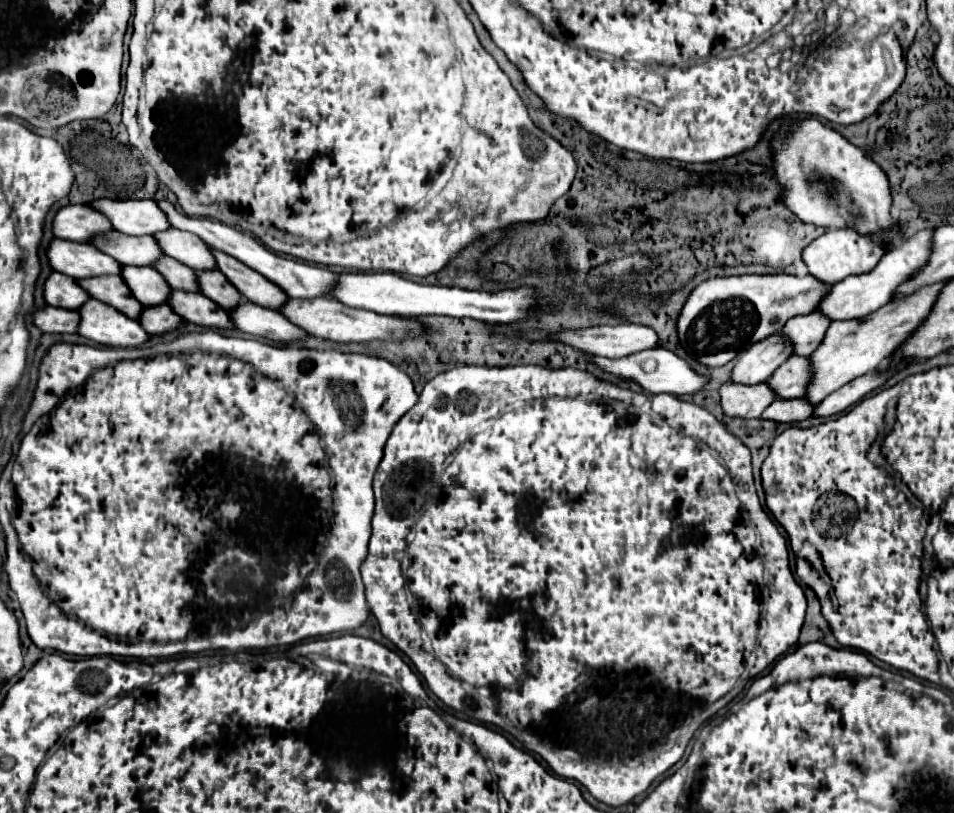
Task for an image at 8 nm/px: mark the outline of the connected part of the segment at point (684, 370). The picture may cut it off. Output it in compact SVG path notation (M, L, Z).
M654 347L654 349L646 349L646 351L638 351L632 353L630 357L620 357L620 359L608 359L608 357L590 357L590 363L594 363L600 371L610 373L618 379L624 381L634 381L638 383L644 391L648 393L670 393L670 395L686 395L686 393L696 393L700 391L708 379L698 375L696 371L690 369L690 365L680 359L678 355L674 355L672 351L664 349L664 347Z

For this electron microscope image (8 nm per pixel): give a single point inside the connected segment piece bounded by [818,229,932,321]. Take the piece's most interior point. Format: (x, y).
(855, 297)

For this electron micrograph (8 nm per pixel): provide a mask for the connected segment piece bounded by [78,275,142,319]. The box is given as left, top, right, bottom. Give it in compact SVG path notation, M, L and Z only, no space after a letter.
M98 275L88 279L78 279L78 285L92 299L112 305L114 309L120 309L120 313L126 313L126 317L130 319L138 319L138 313L142 311L142 305L132 297L130 289L126 287L120 275Z

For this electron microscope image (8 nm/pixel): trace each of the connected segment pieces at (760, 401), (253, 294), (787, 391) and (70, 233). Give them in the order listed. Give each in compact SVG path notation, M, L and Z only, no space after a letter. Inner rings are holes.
M764 383L758 385L730 385L720 387L720 405L726 417L732 419L758 419L762 411L774 401L774 393Z
M216 249L210 251L216 259L218 269L248 301L266 305L270 309L278 309L286 301L286 295L276 285L270 285L270 281L266 281L260 273L254 273L254 269L242 265L240 261L234 261L234 257L226 257L226 253L218 253Z
M790 357L784 361L768 379L766 385L776 393L778 399L800 399L802 397L802 385L806 385L806 357Z
M66 205L60 207L52 221L54 237L86 243L90 237L102 231L110 231L112 225L102 217L102 213L90 209L88 205Z

